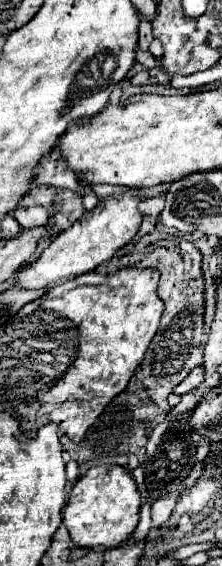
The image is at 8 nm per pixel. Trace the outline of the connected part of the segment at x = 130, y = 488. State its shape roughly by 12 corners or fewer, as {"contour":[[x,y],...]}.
{"contour":[[123,466],[89,468],[63,524],[77,548],[133,534],[141,496]]}

